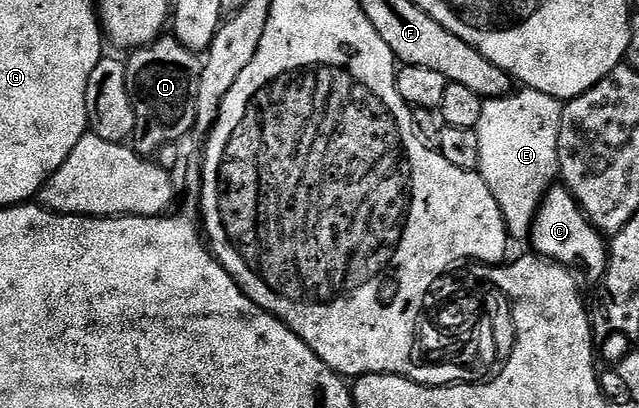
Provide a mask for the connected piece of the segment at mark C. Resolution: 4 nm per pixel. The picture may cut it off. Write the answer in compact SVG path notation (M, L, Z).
M554 185L547 191L538 212L534 214L534 221L530 225L529 246L541 255L543 259L551 260L563 265L582 263L582 267L595 281L601 280L606 274L606 260L608 258L608 243L602 232L597 231L590 223L588 216L582 211L574 199L574 194L566 190L565 186Z

